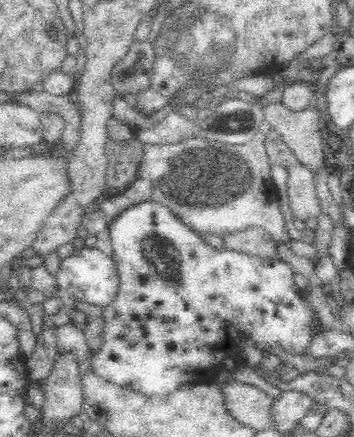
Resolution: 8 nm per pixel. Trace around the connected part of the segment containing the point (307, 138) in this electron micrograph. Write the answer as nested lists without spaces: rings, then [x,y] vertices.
[[[264,99],[262,115],[271,128],[280,132],[299,163],[311,169],[313,174],[323,173],[323,137],[319,128],[319,112],[314,106],[289,113],[278,109],[277,103]]]

